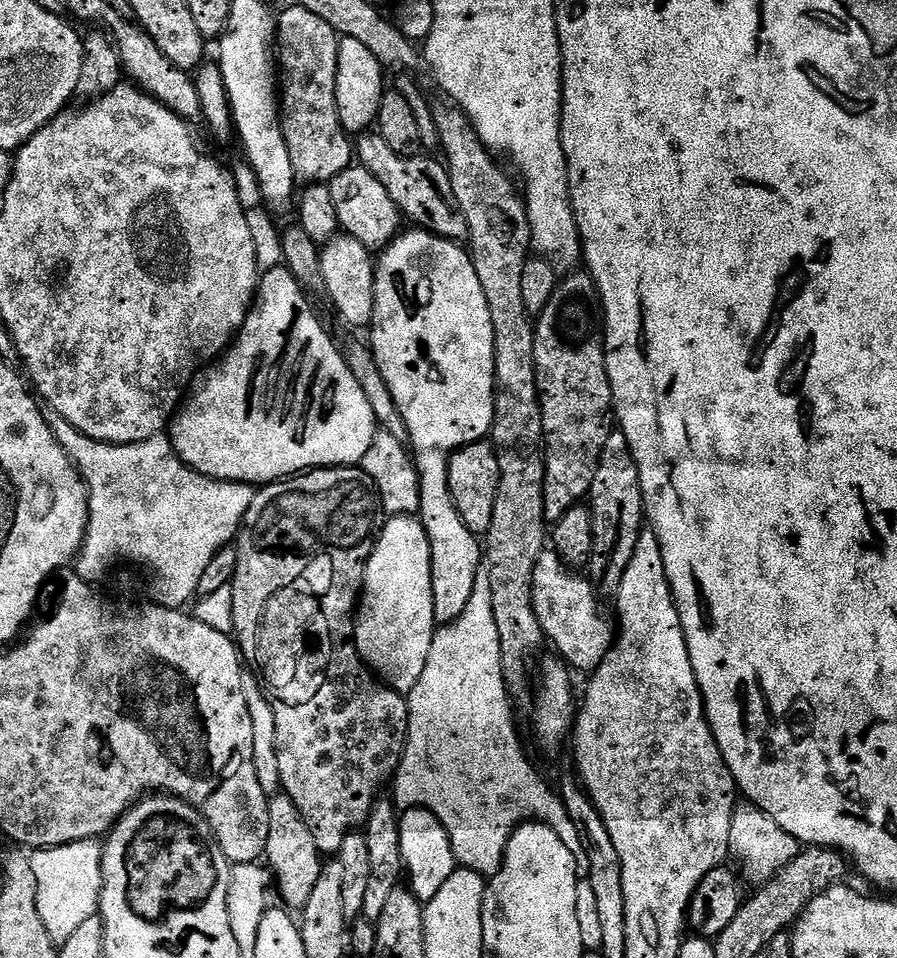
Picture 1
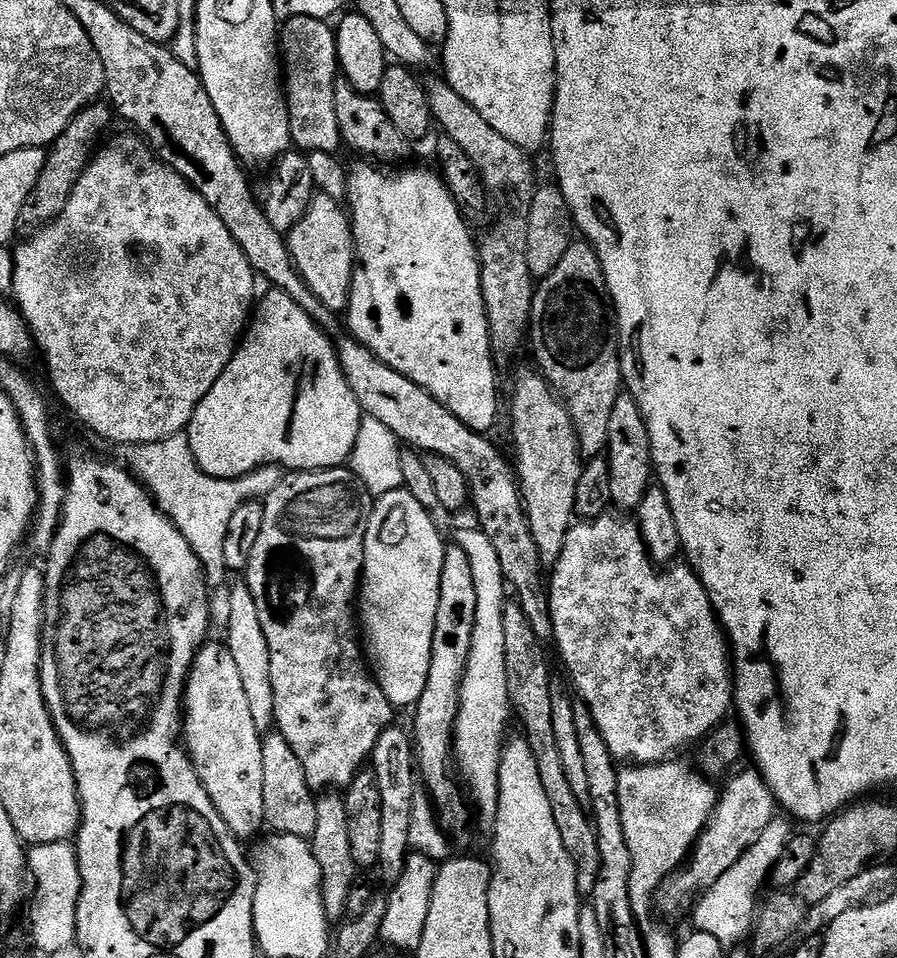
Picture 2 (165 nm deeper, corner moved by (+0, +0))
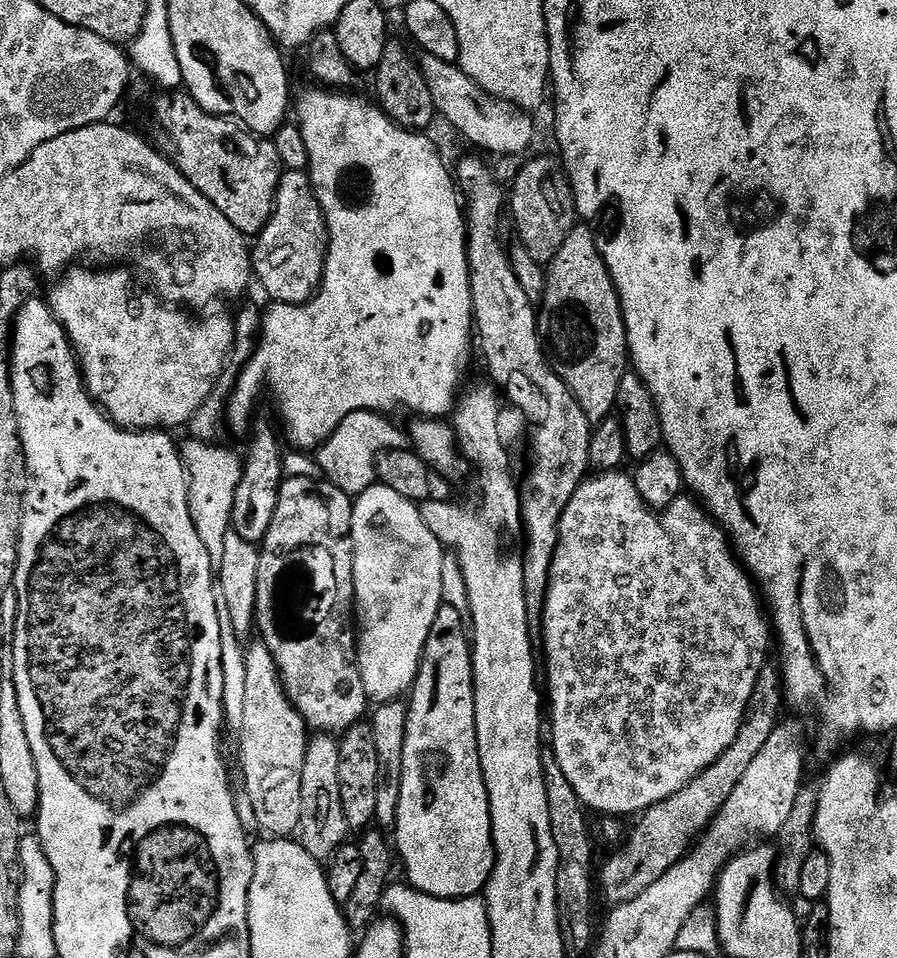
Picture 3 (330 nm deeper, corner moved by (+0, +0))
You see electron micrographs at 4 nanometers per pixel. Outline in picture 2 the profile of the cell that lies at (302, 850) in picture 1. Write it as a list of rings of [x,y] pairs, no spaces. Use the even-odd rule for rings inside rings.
[[[278,730],[269,731],[262,740],[262,806],[265,825],[273,833],[282,836],[310,838],[318,822],[316,801],[313,788],[306,782],[302,762],[298,762],[298,754],[290,750],[290,742],[286,742]]]

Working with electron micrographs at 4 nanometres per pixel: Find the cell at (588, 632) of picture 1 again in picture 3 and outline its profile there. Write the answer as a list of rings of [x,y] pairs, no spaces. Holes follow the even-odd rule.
[[[624,470],[589,475],[584,483],[578,486],[574,498],[570,498],[570,502],[560,519],[558,550],[554,554],[554,562],[550,566],[550,586],[546,594],[546,606],[544,607],[544,639],[542,641],[544,656],[548,659],[546,704],[547,707],[548,704],[552,707],[552,744],[550,744],[550,750],[556,755],[558,766],[562,766],[562,774],[566,774],[570,786],[574,786],[574,794],[578,794],[578,798],[584,804],[585,809],[591,810],[593,813],[595,813],[594,811],[608,812],[604,814],[612,818],[623,818],[622,816],[628,816],[631,812],[643,814],[658,802],[669,800],[675,792],[687,786],[695,776],[702,774],[702,770],[706,770],[718,758],[722,758],[722,754],[731,746],[734,738],[738,738],[738,730],[742,726],[742,718],[746,714],[746,702],[750,702],[750,694],[754,694],[754,686],[758,682],[760,671],[766,667],[767,660],[764,659],[768,656],[768,636],[770,640],[770,620],[766,615],[765,605],[758,595],[757,585],[754,583],[748,569],[738,559],[727,532],[708,515],[707,511],[691,495],[682,494],[668,508],[655,512],[648,507],[648,503],[644,501],[642,494],[638,494],[638,486],[635,479],[629,473],[627,476]]]

